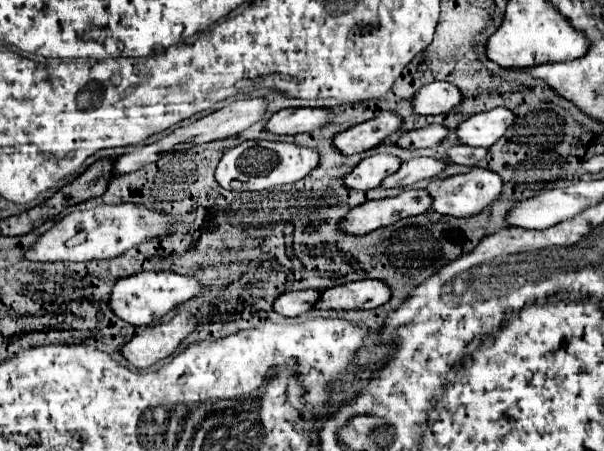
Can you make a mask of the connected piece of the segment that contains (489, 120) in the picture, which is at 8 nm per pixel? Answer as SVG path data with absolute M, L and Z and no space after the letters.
M496 107L496 109L478 113L470 119L466 119L458 127L458 137L466 145L488 149L506 133L506 129L512 123L514 123L514 113L506 107Z

